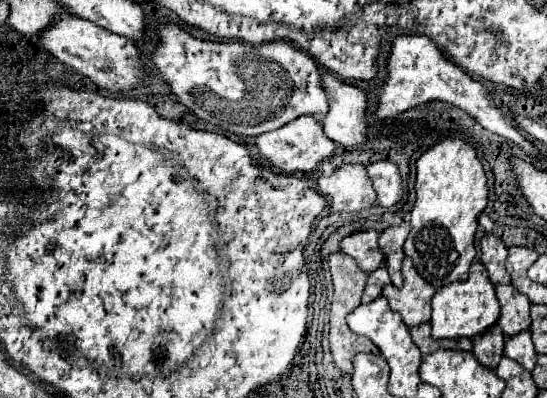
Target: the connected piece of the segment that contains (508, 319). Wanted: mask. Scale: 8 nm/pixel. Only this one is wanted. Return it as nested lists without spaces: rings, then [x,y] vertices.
[[[496,286],[496,294],[502,306],[502,316],[498,320],[498,326],[506,336],[516,336],[522,330],[530,328],[530,300],[514,290],[514,286]]]

